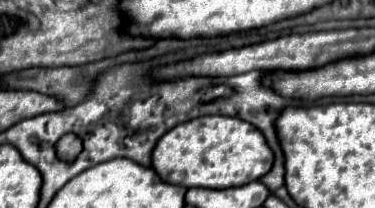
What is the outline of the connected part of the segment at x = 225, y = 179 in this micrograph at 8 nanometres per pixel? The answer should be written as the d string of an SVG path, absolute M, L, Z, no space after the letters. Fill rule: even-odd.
M199 116L177 124L159 138L151 156L151 168L163 182L193 188L231 188L259 180L273 166L273 152L265 136L241 118Z

